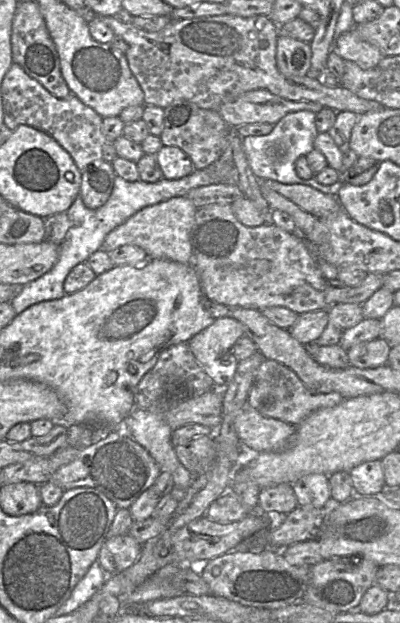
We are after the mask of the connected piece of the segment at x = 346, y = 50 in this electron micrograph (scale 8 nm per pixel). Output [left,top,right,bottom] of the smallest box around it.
[333,29,384,70]

